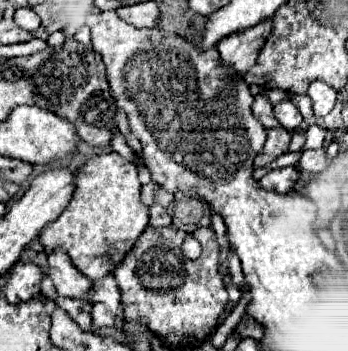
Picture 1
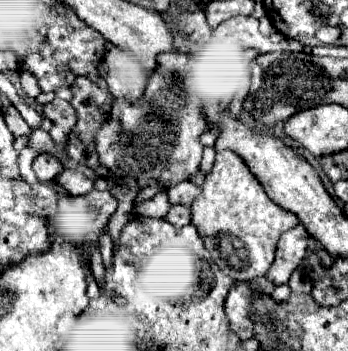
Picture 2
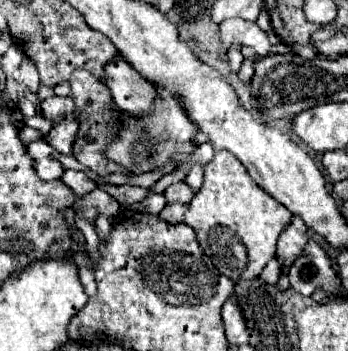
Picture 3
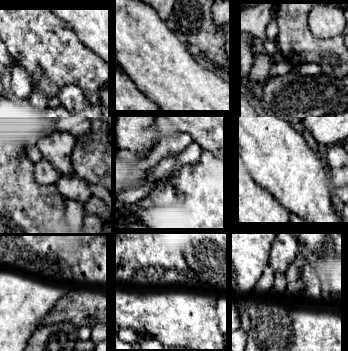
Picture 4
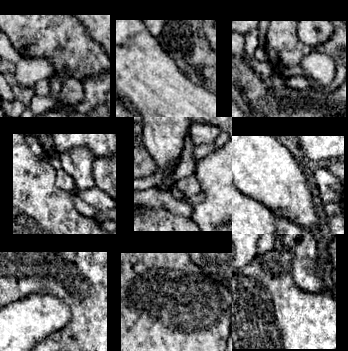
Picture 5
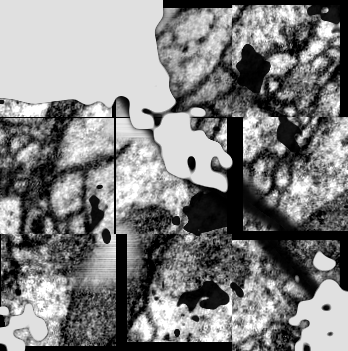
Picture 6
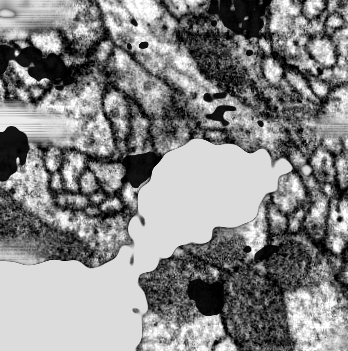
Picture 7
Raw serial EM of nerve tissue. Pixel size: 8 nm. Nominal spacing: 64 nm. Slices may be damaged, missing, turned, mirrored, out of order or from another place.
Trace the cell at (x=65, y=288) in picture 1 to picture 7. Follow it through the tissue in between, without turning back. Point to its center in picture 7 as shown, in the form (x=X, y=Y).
(x=290, y=193)

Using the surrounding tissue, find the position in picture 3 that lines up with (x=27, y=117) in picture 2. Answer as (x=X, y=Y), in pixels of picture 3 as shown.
(x=27, y=117)

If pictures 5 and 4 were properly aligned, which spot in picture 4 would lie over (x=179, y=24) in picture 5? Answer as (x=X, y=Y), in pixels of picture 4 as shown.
(x=190, y=9)

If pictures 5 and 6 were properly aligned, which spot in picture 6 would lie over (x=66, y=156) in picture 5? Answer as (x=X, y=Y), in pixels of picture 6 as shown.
(x=281, y=154)

